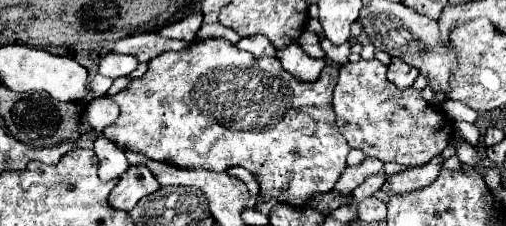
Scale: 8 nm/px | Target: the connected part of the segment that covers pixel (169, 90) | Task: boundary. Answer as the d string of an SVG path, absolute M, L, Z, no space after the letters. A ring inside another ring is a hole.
M225 39L193 41L187 49L167 51L153 59L143 77L131 81L123 91L113 95L113 101L121 107L121 115L115 123L105 127L103 133L117 145L129 143L129 147L137 147L137 151L145 151L145 155L153 155L153 159L169 159L169 163L177 163L177 167L209 167L209 171L227 171L233 165L247 167L259 179L263 201L275 197L281 203L303 207L309 203L311 195L331 191L347 167L349 145L337 131L331 103L337 77L339 67L327 65L317 81L303 83L285 71L277 57L253 57ZM225 67L253 67L253 71L269 71L269 75L277 75L277 79L289 83L289 111L285 111L285 119L281 119L281 147L277 147L277 127L265 127L265 131L233 131L233 127L225 127L225 123L217 123L217 119L209 119L209 115L197 111L197 103L193 103L193 87L197 87L197 79L209 75L209 71L225 71Z

